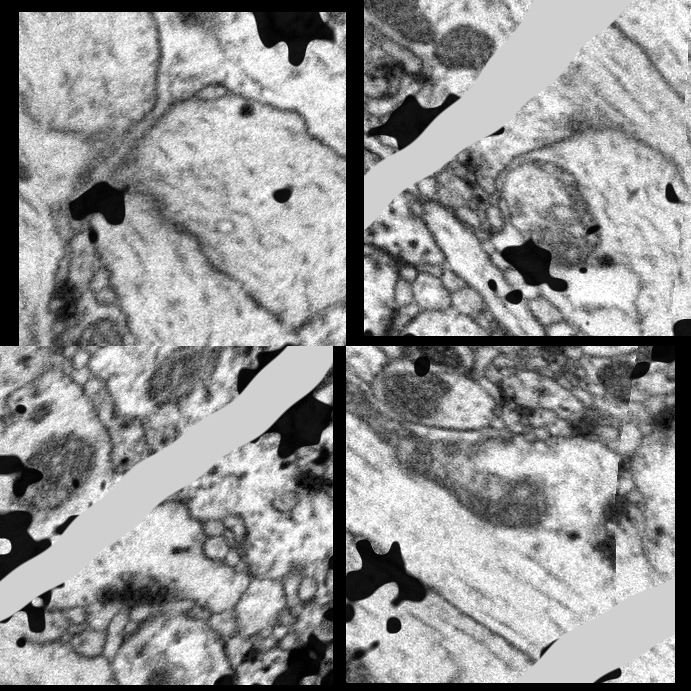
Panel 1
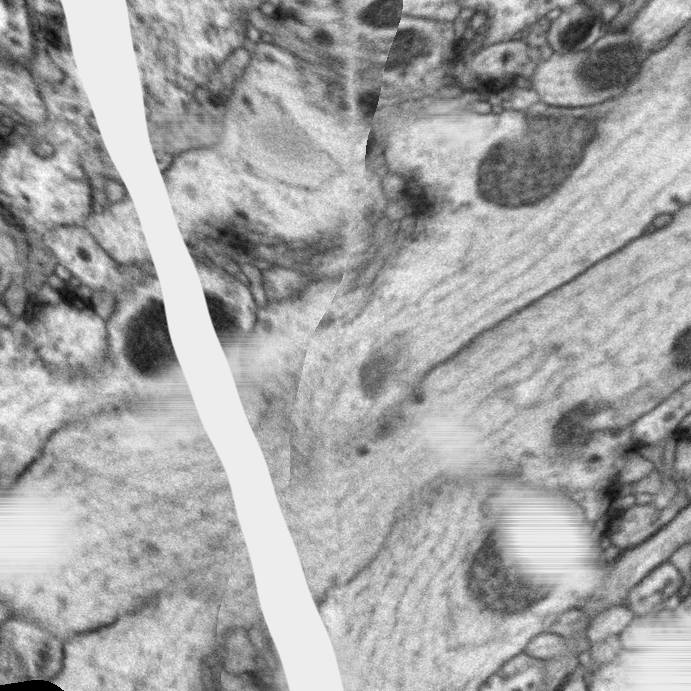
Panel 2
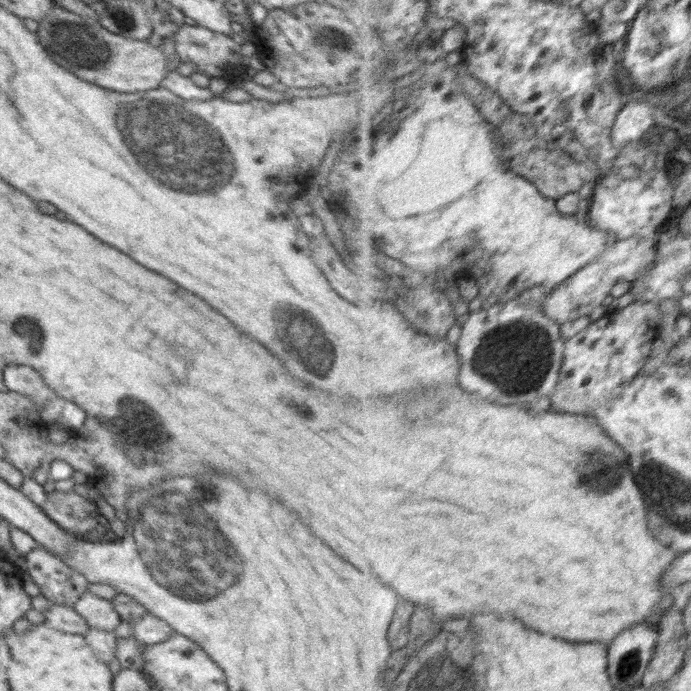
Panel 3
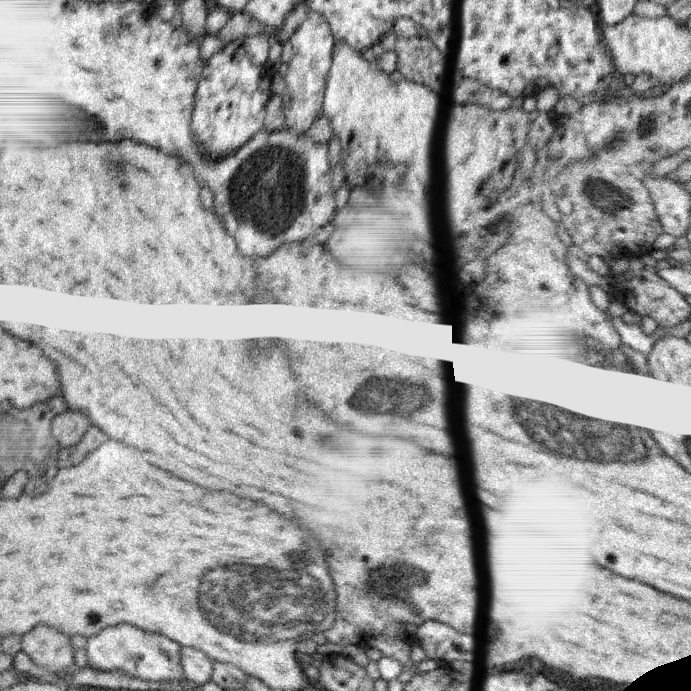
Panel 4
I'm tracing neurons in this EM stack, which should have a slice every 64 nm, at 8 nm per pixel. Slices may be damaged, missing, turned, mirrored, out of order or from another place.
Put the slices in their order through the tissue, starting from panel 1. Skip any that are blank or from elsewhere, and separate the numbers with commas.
1, 2, 4, 3

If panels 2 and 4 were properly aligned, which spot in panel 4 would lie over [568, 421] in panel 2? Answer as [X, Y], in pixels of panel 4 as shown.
[409, 570]

